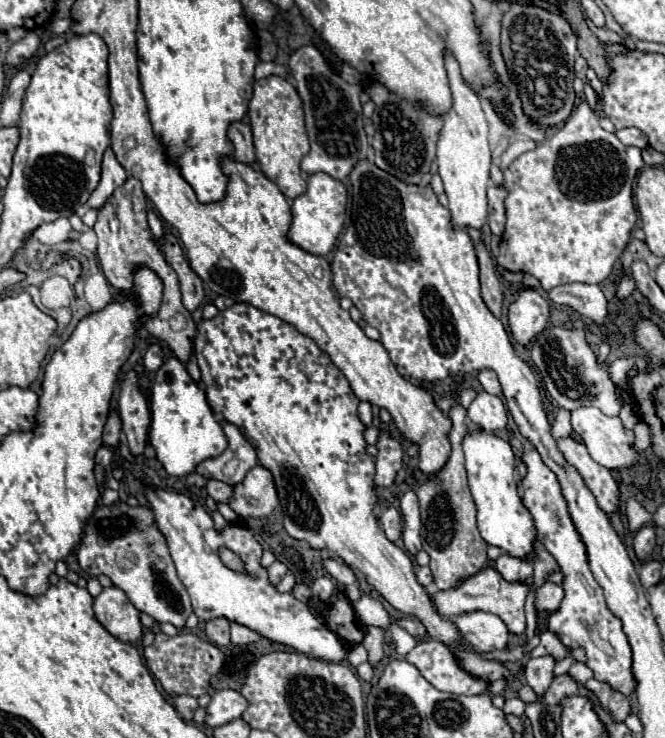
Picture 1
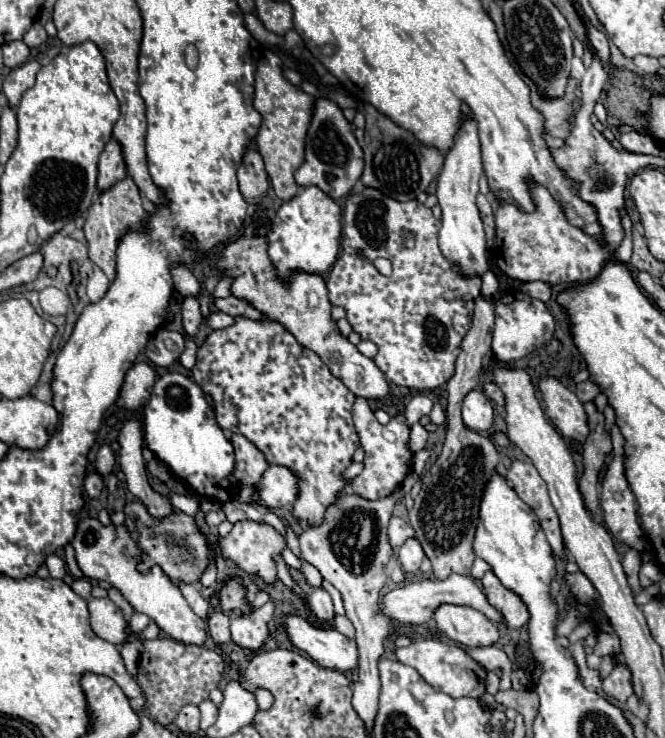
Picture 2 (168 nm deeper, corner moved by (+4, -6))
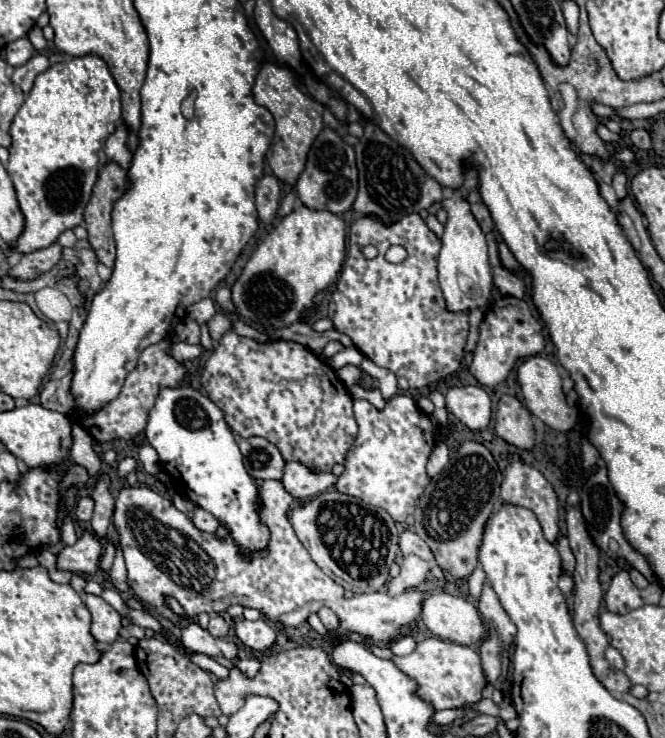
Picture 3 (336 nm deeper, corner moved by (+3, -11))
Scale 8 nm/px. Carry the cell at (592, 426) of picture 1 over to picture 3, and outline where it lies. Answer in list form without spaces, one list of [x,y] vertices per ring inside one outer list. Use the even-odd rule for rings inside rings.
[[[534,355],[534,357],[528,357],[520,367],[518,367],[518,373],[516,373],[516,379],[520,383],[520,389],[522,389],[522,395],[524,395],[524,401],[526,401],[526,407],[532,411],[534,417],[538,417],[540,421],[544,421],[546,425],[550,425],[552,429],[556,431],[570,431],[576,423],[576,411],[572,407],[568,407],[566,399],[564,399],[564,393],[562,393],[562,379],[560,379],[560,373],[556,369],[556,365],[540,355]]]

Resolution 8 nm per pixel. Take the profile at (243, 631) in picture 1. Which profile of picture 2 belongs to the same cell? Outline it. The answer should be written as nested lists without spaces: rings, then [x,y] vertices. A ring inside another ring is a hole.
[[[269,600],[267,604],[257,608],[251,616],[233,616],[231,618],[231,638],[233,638],[233,642],[241,648],[259,650],[261,644],[269,636],[267,624],[273,618],[273,612],[275,612],[275,602]]]

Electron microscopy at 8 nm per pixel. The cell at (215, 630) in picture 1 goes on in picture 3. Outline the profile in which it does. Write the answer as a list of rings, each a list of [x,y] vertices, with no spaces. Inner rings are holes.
[[[210,615],[210,625],[208,625],[208,633],[212,637],[226,637],[228,633],[228,623],[224,621],[222,615]]]

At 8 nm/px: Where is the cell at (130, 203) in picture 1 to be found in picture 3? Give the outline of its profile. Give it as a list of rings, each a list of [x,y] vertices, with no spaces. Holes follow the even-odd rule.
[[[114,161],[106,163],[98,173],[92,197],[84,209],[88,241],[98,255],[98,261],[102,261],[106,267],[114,265],[114,237],[110,229],[110,213],[114,201],[126,191],[126,185],[126,171]]]

